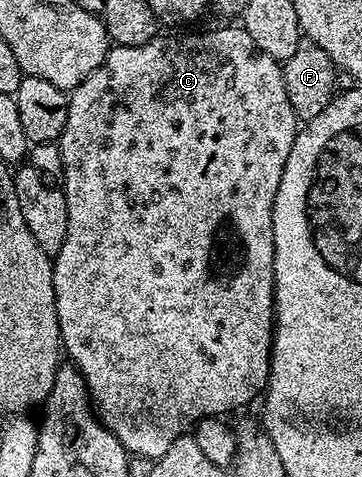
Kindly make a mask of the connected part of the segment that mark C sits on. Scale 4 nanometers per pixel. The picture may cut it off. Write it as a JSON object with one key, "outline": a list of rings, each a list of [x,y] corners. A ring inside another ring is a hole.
{"outline":[[[224,23],[224,26],[222,26],[222,27],[221,27],[221,29],[208,29],[208,30],[206,30],[206,31],[205,31],[205,33],[184,33],[184,34],[182,34],[182,35],[181,35],[181,37],[164,37],[164,35],[158,35],[158,36],[157,36],[157,37],[155,37],[155,38],[154,38],[154,39],[153,39],[153,40],[152,40],[152,41],[151,41],[151,42],[150,42],[150,43],[142,43],[142,44],[141,44],[141,45],[139,45],[139,46],[138,46],[138,47],[126,47],[126,46],[125,46],[125,45],[112,45],[112,46],[111,46],[111,48],[109,48],[109,51],[108,51],[108,54],[107,54],[107,55],[106,55],[106,59],[105,59],[105,60],[104,60],[104,62],[102,62],[102,64],[100,64],[100,66],[99,66],[99,67],[97,67],[97,69],[95,69],[95,71],[94,71],[94,72],[92,72],[92,74],[90,74],[90,76],[89,76],[89,77],[88,77],[88,78],[87,78],[87,79],[85,79],[85,80],[84,80],[84,82],[82,82],[82,83],[81,83],[81,85],[79,85],[79,87],[77,87],[77,89],[74,89],[74,90],[71,90],[71,93],[70,93],[70,96],[69,96],[69,98],[68,98],[68,114],[67,114],[67,115],[66,115],[66,127],[65,127],[65,128],[64,128],[64,130],[63,130],[63,131],[62,131],[62,135],[61,135],[61,136],[60,136],[60,140],[59,140],[59,142],[58,142],[58,144],[59,144],[59,146],[60,146],[60,150],[61,150],[61,151],[62,151],[62,167],[63,167],[63,168],[64,168],[64,180],[63,180],[63,182],[62,182],[62,188],[63,188],[63,190],[64,190],[64,198],[65,198],[65,199],[66,199],[66,211],[67,211],[67,212],[68,212],[68,222],[67,222],[67,223],[66,223],[66,243],[62,243],[62,251],[58,251],[58,252],[57,252],[57,253],[56,253],[56,255],[55,255],[55,258],[54,258],[54,260],[53,260],[53,262],[52,262],[52,274],[53,274],[53,275],[54,275],[54,299],[55,299],[55,300],[56,300],[56,310],[57,310],[57,311],[58,311],[58,327],[59,327],[59,328],[60,328],[60,344],[61,344],[61,346],[62,346],[62,349],[63,349],[63,352],[64,352],[64,353],[65,353],[65,354],[66,354],[66,357],[67,357],[67,360],[68,360],[68,361],[69,361],[69,362],[71,362],[71,364],[73,364],[73,365],[75,365],[75,366],[76,366],[76,368],[77,368],[77,369],[79,369],[79,371],[80,371],[80,373],[81,373],[81,375],[82,375],[82,376],[84,376],[84,381],[85,381],[85,382],[86,382],[86,383],[87,383],[87,385],[88,385],[88,392],[89,392],[89,394],[90,394],[90,396],[91,396],[91,398],[92,398],[92,400],[93,400],[93,402],[94,402],[94,405],[95,405],[95,408],[96,408],[96,409],[97,409],[97,410],[98,410],[98,416],[99,416],[99,418],[100,418],[100,420],[101,420],[101,421],[103,421],[103,423],[104,423],[104,425],[105,425],[105,427],[106,427],[106,428],[108,428],[108,430],[110,430],[110,432],[111,432],[111,433],[114,433],[114,434],[116,434],[116,438],[118,438],[118,440],[120,440],[120,442],[121,442],[121,443],[122,443],[122,447],[123,447],[123,448],[124,448],[124,449],[127,449],[127,450],[128,450],[128,452],[129,452],[129,454],[132,454],[132,455],[133,455],[133,454],[136,454],[136,455],[138,455],[138,456],[144,456],[144,457],[148,457],[148,458],[153,458],[153,459],[155,459],[155,458],[157,458],[157,457],[160,457],[160,456],[161,456],[161,455],[163,455],[163,454],[164,454],[164,452],[165,452],[165,451],[166,451],[166,447],[170,447],[170,443],[174,443],[174,439],[178,439],[178,438],[179,438],[179,437],[181,437],[181,436],[182,436],[182,435],[184,435],[184,434],[187,434],[187,433],[188,433],[188,432],[189,432],[189,430],[191,430],[191,429],[192,429],[192,428],[193,428],[193,427],[195,427],[195,426],[196,426],[196,424],[198,424],[198,422],[199,422],[199,421],[201,421],[201,420],[202,420],[202,418],[204,418],[204,417],[220,417],[220,416],[221,416],[221,415],[228,415],[228,414],[224,414],[224,413],[228,413],[228,412],[230,412],[230,411],[231,411],[231,409],[240,409],[240,408],[242,408],[242,407],[243,407],[243,405],[244,405],[244,404],[246,404],[246,403],[247,403],[247,401],[252,401],[252,400],[254,400],[254,399],[255,399],[255,397],[256,397],[256,396],[257,396],[257,397],[256,397],[256,400],[257,400],[257,398],[259,398],[259,397],[260,397],[260,396],[261,396],[261,394],[263,394],[263,393],[264,393],[264,392],[265,392],[265,390],[267,390],[267,387],[268,387],[268,372],[269,372],[269,371],[270,371],[270,363],[271,363],[271,362],[272,362],[272,331],[273,331],[273,328],[274,328],[274,310],[275,310],[275,308],[276,308],[276,296],[275,296],[275,295],[274,295],[274,227],[273,227],[273,226],[272,226],[272,212],[273,212],[273,211],[274,211],[274,195],[278,195],[278,183],[282,183],[282,167],[286,167],[286,158],[288,158],[288,156],[289,156],[289,155],[290,155],[290,147],[294,147],[294,139],[295,139],[295,138],[296,138],[296,135],[297,135],[297,132],[298,132],[298,122],[297,122],[297,119],[296,119],[296,116],[295,116],[295,115],[294,115],[294,107],[290,107],[290,99],[286,99],[286,83],[285,83],[285,82],[284,82],[284,71],[283,71],[283,68],[282,68],[282,65],[281,65],[281,62],[278,62],[278,61],[276,61],[276,60],[275,60],[275,59],[274,59],[274,58],[272,58],[272,57],[271,57],[271,56],[270,56],[270,55],[266,55],[266,51],[262,51],[262,50],[261,50],[261,49],[260,49],[260,48],[259,48],[259,47],[258,47],[258,43],[254,43],[254,39],[250,39],[250,35],[249,35],[249,34],[248,34],[248,33],[247,33],[247,32],[246,32],[246,31],[245,31],[245,30],[244,30],[244,29],[243,29],[243,27],[241,27],[241,26],[240,26],[240,25],[239,25],[239,24],[236,24],[236,25],[232,25],[232,24],[236,24],[236,23]]]}

